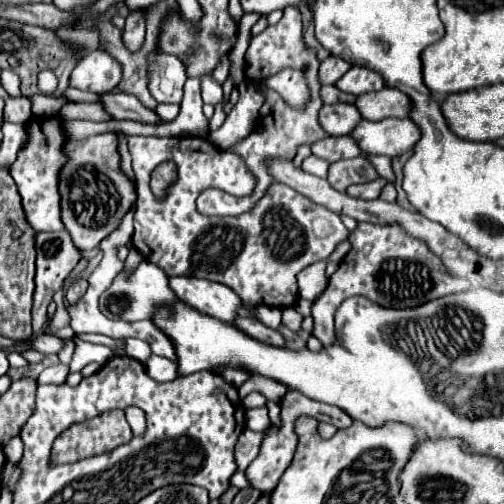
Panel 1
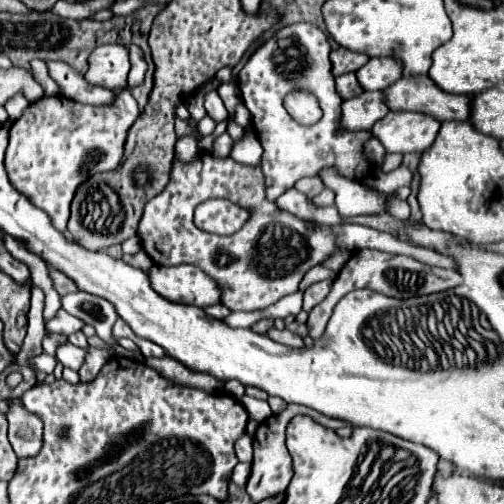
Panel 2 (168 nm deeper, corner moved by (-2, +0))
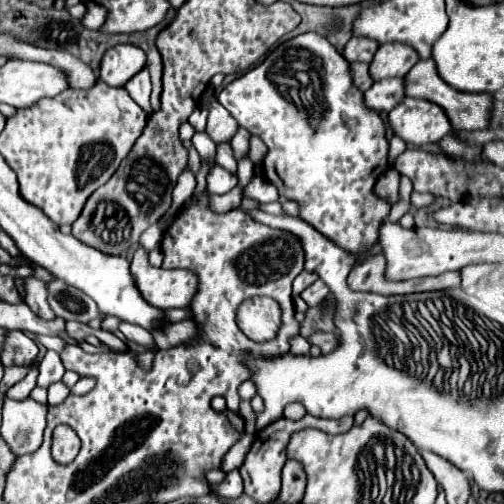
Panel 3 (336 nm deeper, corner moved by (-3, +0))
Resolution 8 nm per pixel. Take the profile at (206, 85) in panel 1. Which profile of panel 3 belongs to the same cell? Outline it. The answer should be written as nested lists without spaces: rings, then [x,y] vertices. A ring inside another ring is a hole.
[[[211,97],[209,99],[209,121],[207,121],[207,133],[213,139],[215,145],[221,143],[231,143],[235,131],[237,131],[237,123],[235,119],[231,119],[231,115],[227,115],[227,111],[223,111],[223,107],[219,107],[217,99]]]

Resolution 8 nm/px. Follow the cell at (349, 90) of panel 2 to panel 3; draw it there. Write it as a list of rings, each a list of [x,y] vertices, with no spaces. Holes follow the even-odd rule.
[[[351,63],[351,73],[353,73],[353,83],[361,89],[367,91],[373,85],[373,79],[369,75],[369,63]]]

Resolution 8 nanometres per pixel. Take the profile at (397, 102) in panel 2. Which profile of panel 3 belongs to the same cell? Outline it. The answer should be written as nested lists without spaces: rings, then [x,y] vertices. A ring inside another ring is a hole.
[[[421,59],[407,75],[405,75],[405,93],[409,97],[417,97],[417,99],[427,99],[433,101],[437,105],[441,105],[447,111],[447,117],[453,125],[453,129],[457,131],[475,131],[475,129],[489,129],[491,127],[491,97],[479,97],[481,93],[463,93],[453,89],[451,85],[447,85],[439,73],[437,73],[437,65],[433,59]]]

